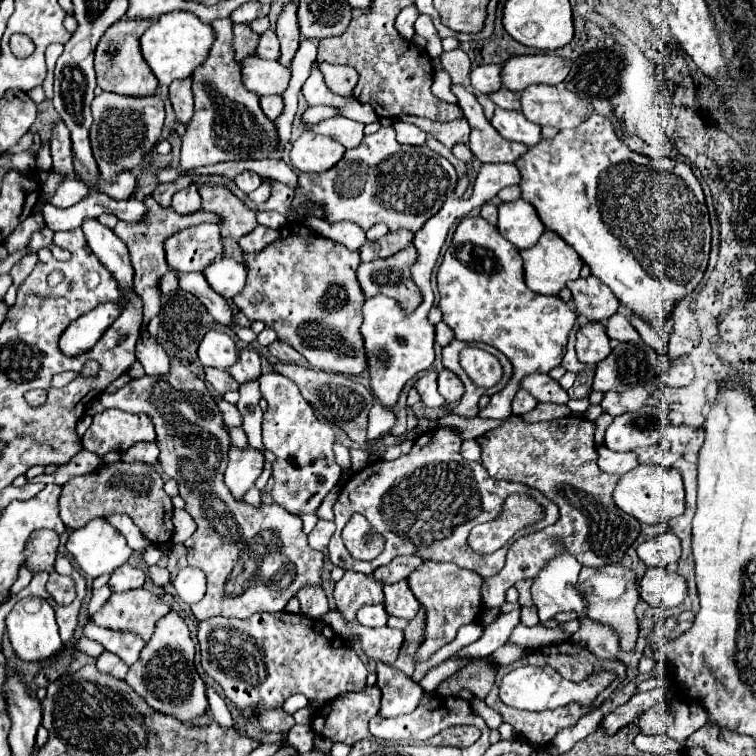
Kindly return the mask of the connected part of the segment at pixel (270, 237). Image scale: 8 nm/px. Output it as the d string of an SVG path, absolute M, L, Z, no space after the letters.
M256 226L252 232L248 232L248 236L242 236L238 240L238 244L244 252L258 252L264 246L268 246L270 242L274 242L276 238L278 238L276 230L270 230L266 226Z

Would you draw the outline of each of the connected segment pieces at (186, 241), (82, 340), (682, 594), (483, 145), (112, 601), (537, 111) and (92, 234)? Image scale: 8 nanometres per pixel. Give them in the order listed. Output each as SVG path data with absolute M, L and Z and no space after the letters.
M216 224L184 228L164 242L166 260L178 272L202 272L216 256L222 256L220 230Z
M100 304L96 306L96 310L76 318L60 336L60 350L64 352L64 356L74 358L92 350L94 340L103 335L118 318L118 314L120 308L116 304Z
M648 568L640 580L640 596L650 606L674 608L688 596L686 578L666 568Z
M452 86L452 92L472 128L470 150L480 162L514 162L528 150L522 142L508 142L496 134L496 128L486 120L480 102L468 88Z
M136 588L112 594L108 602L92 616L92 622L110 630L138 634L144 638L144 642L148 642L156 620L162 618L168 610L170 606L162 602L160 596L150 590Z
M532 84L520 94L522 112L538 126L576 128L594 114L590 102L570 92L564 84Z
M86 218L82 224L82 230L88 238L92 252L114 274L114 278L120 280L120 288L132 288L134 286L132 276L134 274L132 274L128 248L116 236L116 232L108 226L100 224L96 218Z

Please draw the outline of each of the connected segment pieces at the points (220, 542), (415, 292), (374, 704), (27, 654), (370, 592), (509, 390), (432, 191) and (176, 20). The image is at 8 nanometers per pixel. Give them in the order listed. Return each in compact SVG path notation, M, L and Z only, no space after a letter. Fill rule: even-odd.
M172 360L172 370L170 374L166 376L142 376L140 380L132 380L128 382L124 388L120 388L118 392L114 394L100 394L94 398L94 402L88 406L88 414L96 414L96 412L102 412L106 408L120 408L120 410L126 410L126 412L134 412L134 414L146 414L152 424L156 426L156 440L158 440L158 446L160 446L160 466L162 466L162 472L170 478L174 478L178 482L178 488L180 488L180 496L184 498L186 502L186 512L196 520L198 528L196 532L184 542L186 550L188 550L188 566L192 568L200 568L204 574L206 574L206 580L208 580L208 590L206 590L206 596L198 602L198 604L192 604L192 614L198 618L198 620L204 620L204 618L210 618L210 616L230 616L230 618L250 618L252 614L256 612L280 612L286 608L288 600L296 594L296 590L300 590L302 586L306 584L320 584L320 568L322 568L322 558L324 554L318 552L318 550L312 550L308 546L308 540L306 540L306 534L302 532L302 520L284 512L284 508L276 506L276 504L260 504L260 506L250 506L242 500L236 500L230 490L226 488L224 484L224 468L226 468L226 462L228 462L228 448L230 448L230 436L228 432L222 428L222 414L218 412L214 400L212 400L212 394L208 390L208 386L194 374L190 372L182 362L176 362Z
M408 246L394 254L392 258L374 260L368 264L360 264L358 268L358 284L364 290L364 296L376 296L384 294L390 298L400 300L404 314L412 314L422 300L422 294L418 286L412 280L410 268L416 262L418 252L414 246ZM414 296L414 302L408 302Z
M370 686L364 692L344 692L330 702L324 724L316 732L324 738L330 738L332 742L344 742L348 746L364 738L374 738L368 732L368 722L378 714L378 708L378 686Z
M30 597L26 600L20 600L12 612L6 616L6 626L8 626L8 636L12 642L14 652L18 654L18 658L22 660L44 660L54 656L58 650L64 648L60 634L58 634L58 626L54 620L54 610L46 600L36 597Z
M346 570L342 580L334 588L336 608L346 614L346 618L356 618L356 610L364 604L382 604L382 584L372 578L372 574L362 574Z
M480 216L462 218L452 246L444 254L444 264L438 270L438 292L442 320L454 330L458 340L486 342L506 354L514 366L512 384L494 394L490 406L480 410L482 418L512 416L510 404L520 390L522 378L534 372L548 374L556 368L566 352L568 332L574 326L576 314L558 298L532 292L524 284L522 258L518 248L504 240L496 226Z
M390 126L390 128L380 128L376 134L364 136L360 146L346 150L344 158L336 166L332 166L332 170L324 174L300 174L294 204L312 200L316 204L316 212L326 222L350 220L362 226L364 230L382 222L390 230L408 228L416 232L424 226L428 218L432 218L442 208L446 198L452 196L454 188L456 188L456 170L446 158L440 158L440 154L428 150L428 146L404 146L396 142L394 128Z
M174 10L162 14L156 22L150 24L150 28L140 36L140 50L146 64L158 78L158 82L162 86L168 86L172 80L188 78L194 72L194 68L200 66L208 56L212 42L214 42L214 32L210 24L200 22L194 14Z

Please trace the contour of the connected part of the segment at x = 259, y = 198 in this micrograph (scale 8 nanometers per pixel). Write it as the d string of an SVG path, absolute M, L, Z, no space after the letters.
M266 178L266 180L262 182L262 186L260 186L256 192L250 192L250 194L248 194L252 202L262 204L262 202L264 202L264 200L270 196L270 184L268 184L268 180L270 180L270 178Z

